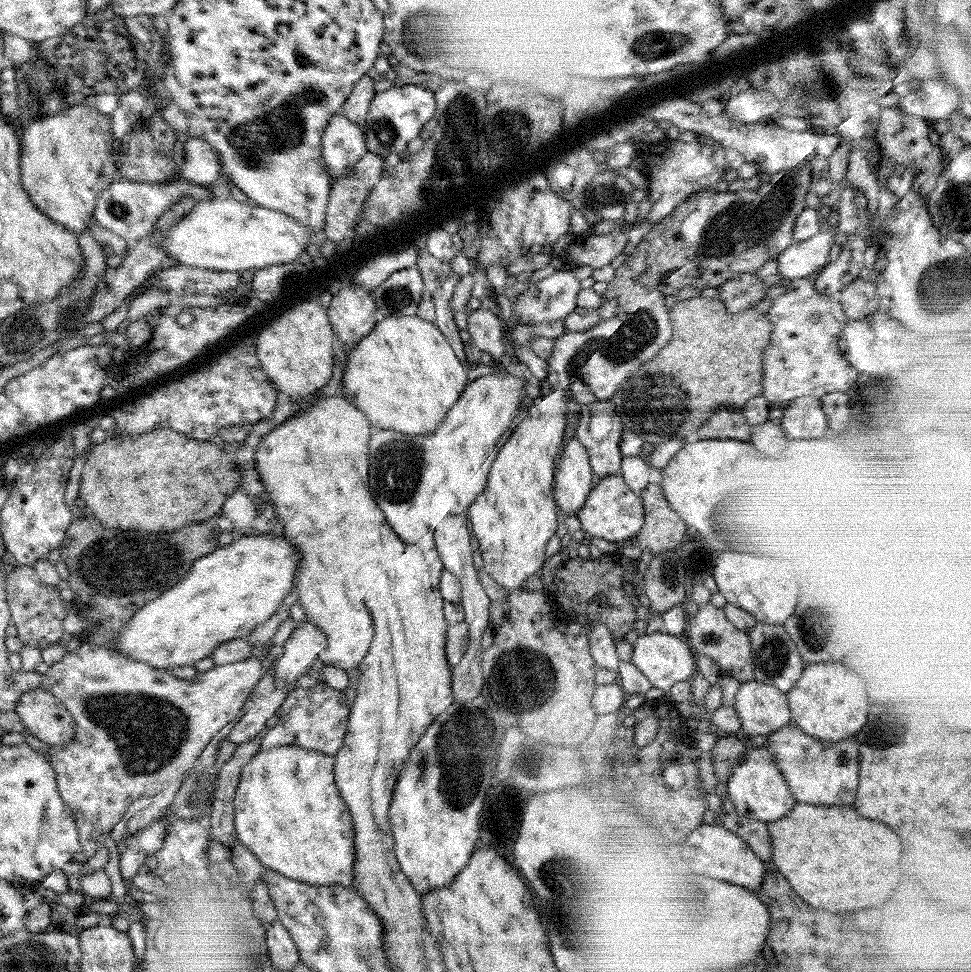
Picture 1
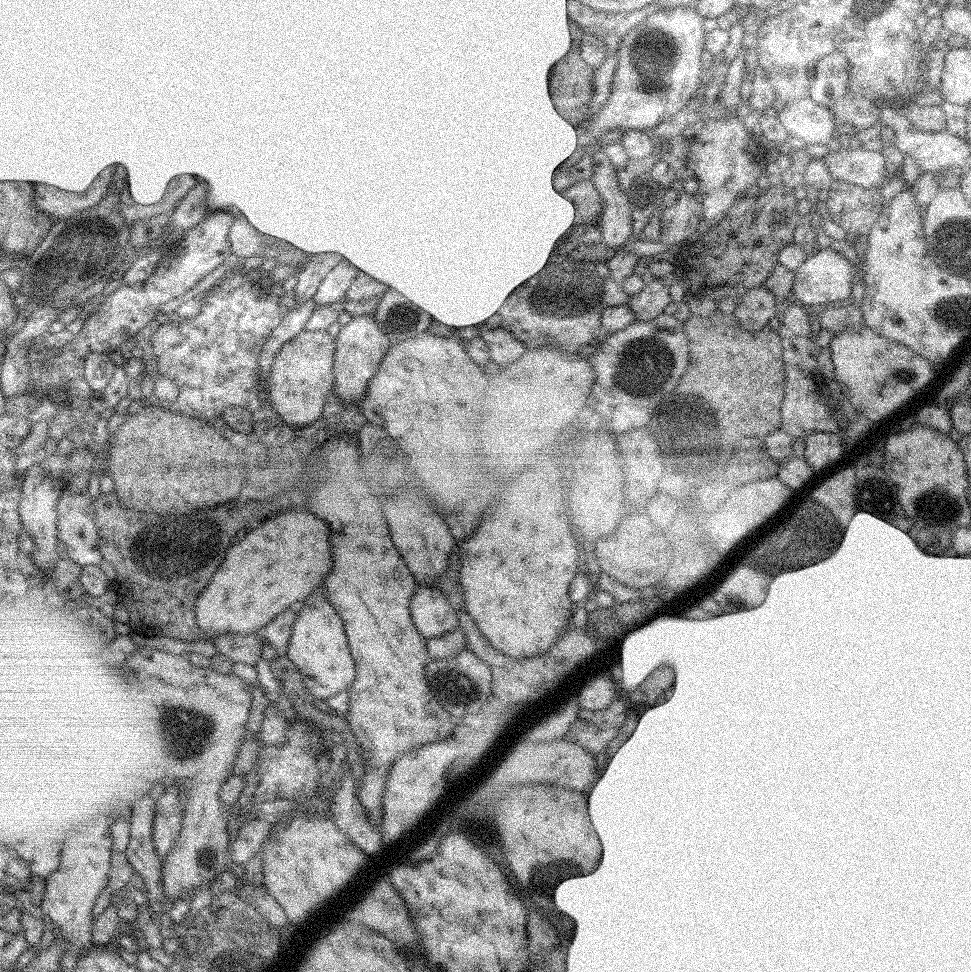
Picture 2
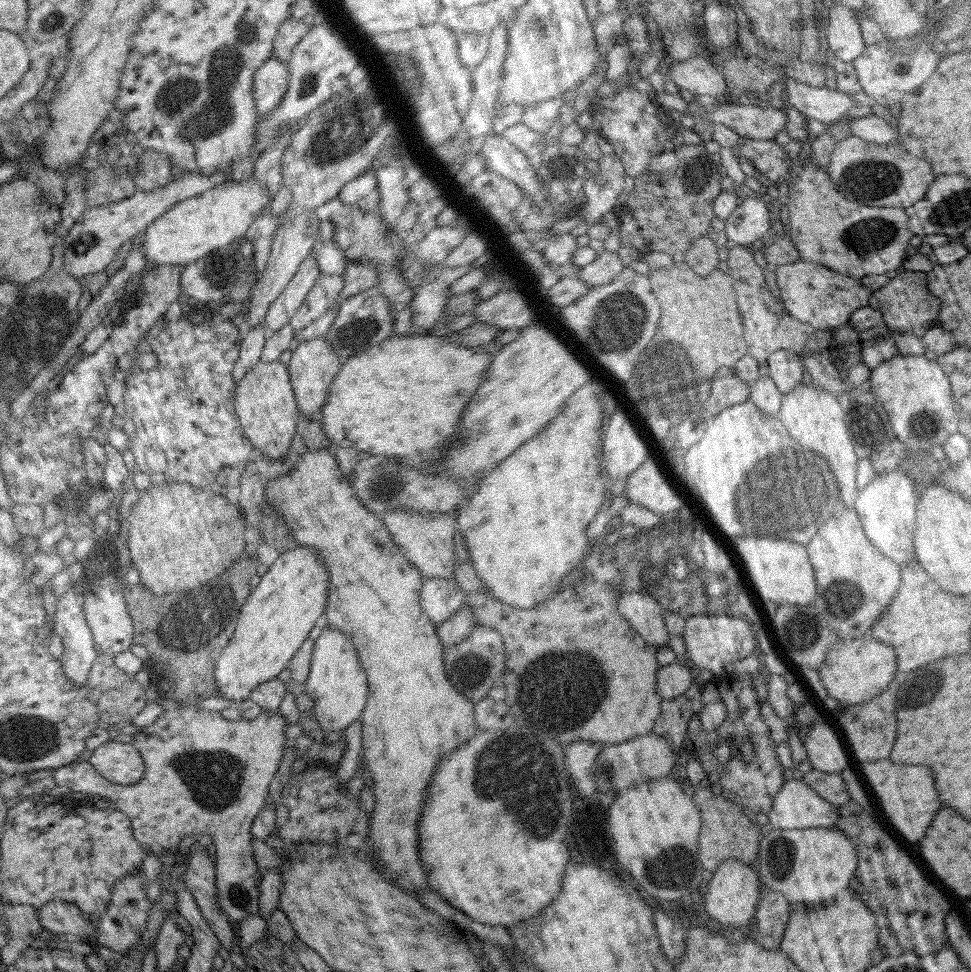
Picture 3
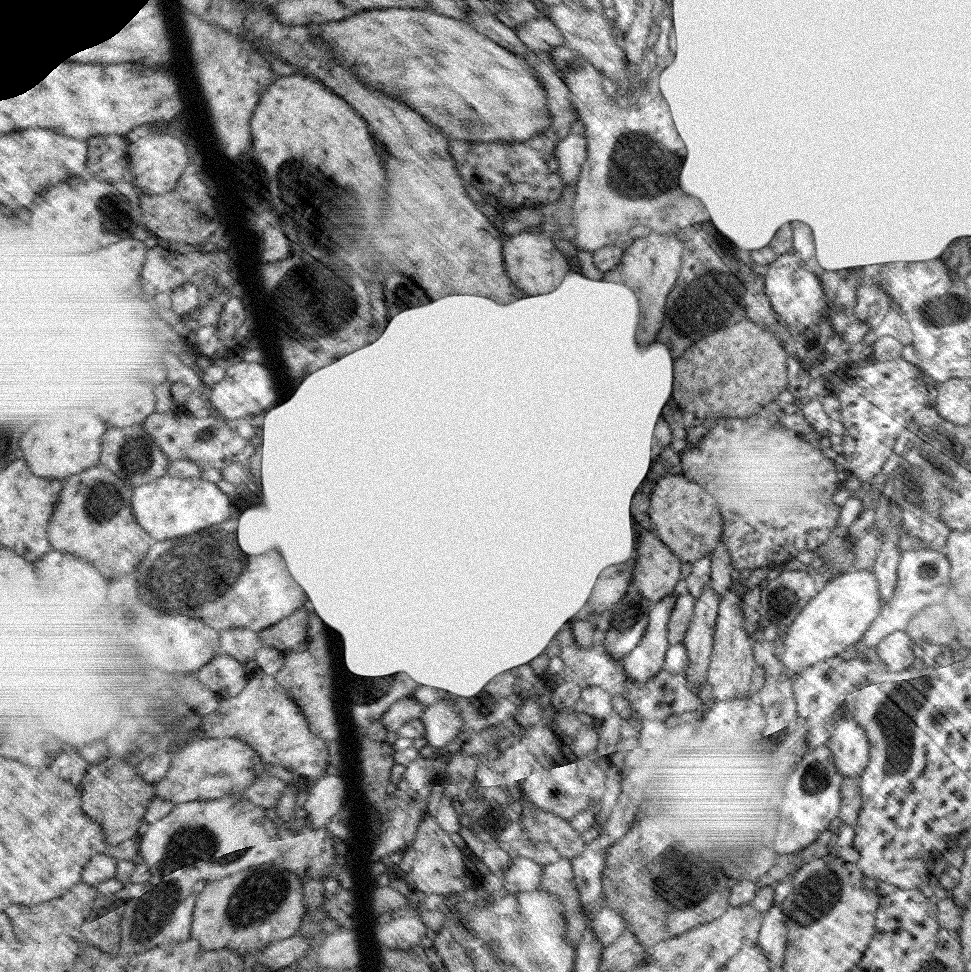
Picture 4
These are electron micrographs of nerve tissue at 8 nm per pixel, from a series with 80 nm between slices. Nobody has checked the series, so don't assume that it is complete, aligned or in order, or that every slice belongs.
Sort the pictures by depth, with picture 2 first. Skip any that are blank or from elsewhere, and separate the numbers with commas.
2, 3, 4, 1

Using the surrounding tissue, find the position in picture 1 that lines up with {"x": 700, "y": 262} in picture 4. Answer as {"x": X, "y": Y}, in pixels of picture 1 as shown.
{"x": 118, "y": 606}

